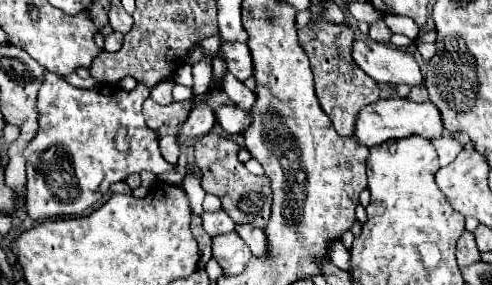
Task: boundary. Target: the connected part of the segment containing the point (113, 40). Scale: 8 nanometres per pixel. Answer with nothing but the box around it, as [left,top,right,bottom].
[104,33,124,53]

